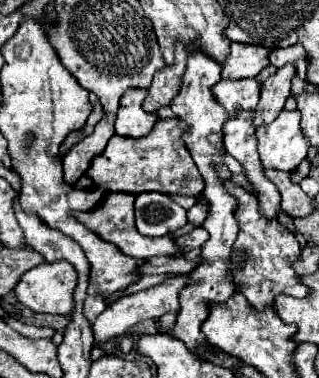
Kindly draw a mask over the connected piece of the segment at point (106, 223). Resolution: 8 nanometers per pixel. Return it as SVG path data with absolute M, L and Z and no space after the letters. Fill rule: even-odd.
M109 193L97 209L93 209L89 213L77 213L77 219L81 223L85 223L89 229L93 229L97 235L101 235L103 239L115 243L129 257L149 259L149 257L161 257L161 255L167 255L167 257L177 255L181 249L175 244L175 237L172 235L162 237L143 237L143 235L137 235L137 229L133 227L133 215L135 215L133 201L135 201L135 195Z

